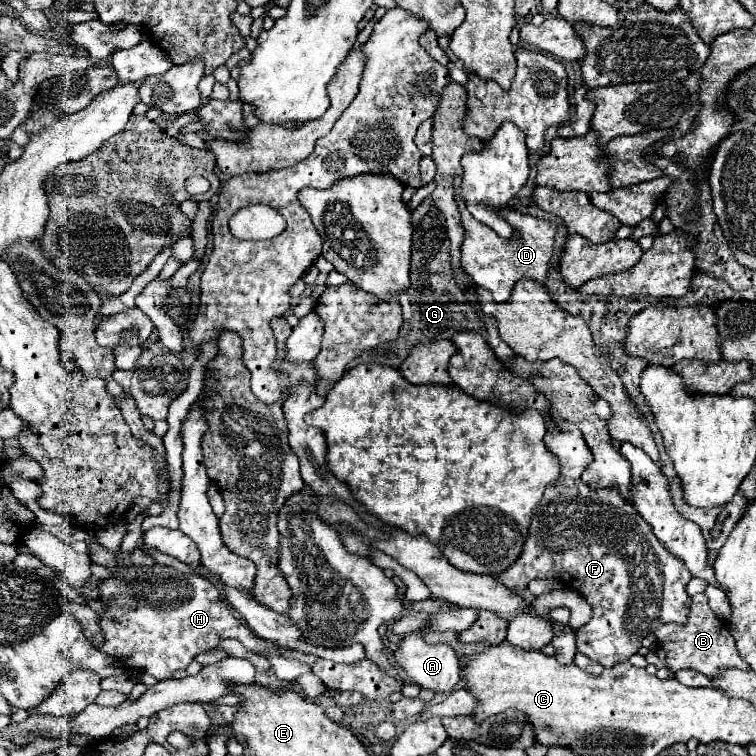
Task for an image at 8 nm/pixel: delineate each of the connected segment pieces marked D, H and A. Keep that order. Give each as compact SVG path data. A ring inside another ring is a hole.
M459 189L455 191L455 201L461 213L461 227L465 229L465 237L461 243L461 267L471 277L471 281L479 287L491 291L493 299L503 303L509 299L513 283L521 277L535 279L545 283L549 259L553 255L553 237L555 237L555 223L547 219L537 219L531 215L523 215L513 209L501 209L501 217L513 227L513 235L509 239L499 237L491 227L479 223L465 207L465 201L459 197Z
M155 563L153 567L141 567L139 577L131 579L131 565L129 567L115 567L111 577L99 581L99 599L107 605L107 611L99 615L99 627L103 631L105 643L97 647L107 655L119 659L128 669L141 669L153 677L169 679L175 671L187 669L189 663L199 655L219 645L223 639L239 639L249 651L263 655L269 663L273 673L279 679L297 679L311 671L307 663L285 659L277 653L277 645L265 639L259 639L251 629L233 617L233 611L223 601L219 589L205 579L203 575L179 573L173 567ZM139 595L191 595L187 601L177 605L163 605L153 607Z
M415 631L411 635L407 635L403 639L403 643L399 645L399 649L395 651L395 661L399 663L399 667L403 667L403 671L407 673L407 677L417 683L423 689L431 689L435 693L445 693L445 691L453 691L455 685L459 683L459 661L455 651L449 645L429 645L423 643L423 635L421 631Z

